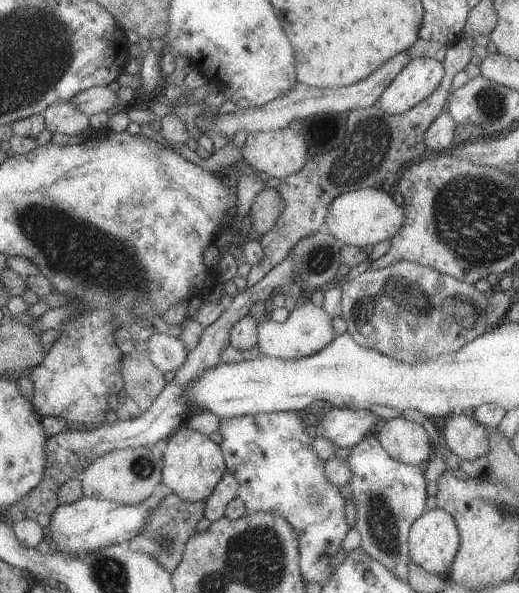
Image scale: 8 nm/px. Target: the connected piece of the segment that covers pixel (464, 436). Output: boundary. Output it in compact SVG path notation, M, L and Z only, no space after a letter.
M469 412L447 417L444 421L445 446L459 459L467 462L485 456L489 449L488 429Z

